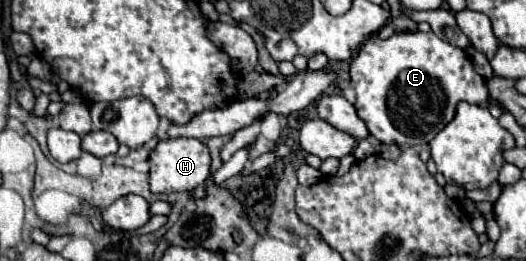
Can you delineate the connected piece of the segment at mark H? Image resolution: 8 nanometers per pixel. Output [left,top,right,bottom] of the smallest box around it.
[150,138,210,194]

